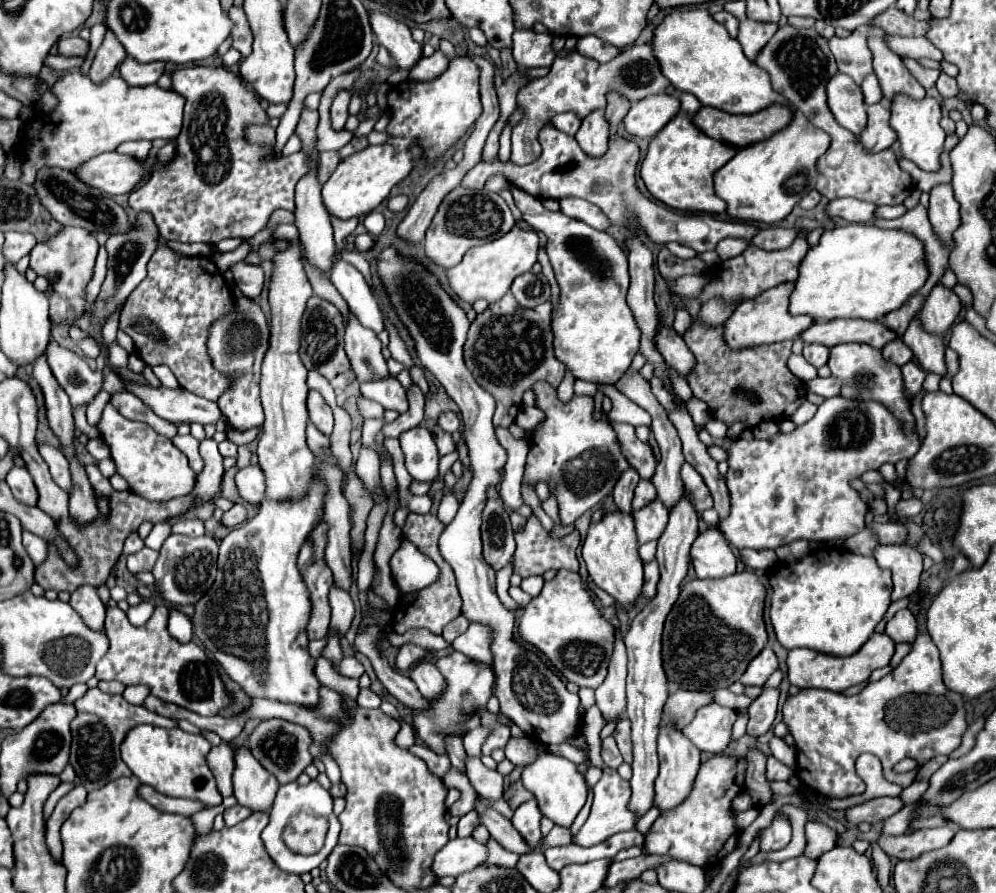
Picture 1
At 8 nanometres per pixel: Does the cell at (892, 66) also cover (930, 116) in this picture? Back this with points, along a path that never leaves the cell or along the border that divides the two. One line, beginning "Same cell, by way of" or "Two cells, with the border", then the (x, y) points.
Two cells, with the border (888, 106), (892, 105), (894, 98), (899, 95), (909, 96), (912, 100), (917, 101), (923, 100), (927, 96)

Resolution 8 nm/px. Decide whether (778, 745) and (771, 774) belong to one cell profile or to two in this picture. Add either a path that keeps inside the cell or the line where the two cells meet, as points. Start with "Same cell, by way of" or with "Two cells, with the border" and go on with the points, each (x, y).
Two cells, with the border (772, 755), (776, 760), (779, 760), (788, 768), (794, 770)

